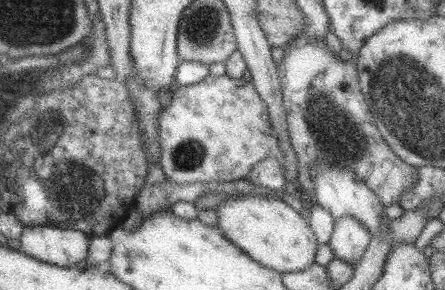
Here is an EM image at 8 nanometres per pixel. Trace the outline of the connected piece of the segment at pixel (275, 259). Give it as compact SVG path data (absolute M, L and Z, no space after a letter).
M234 195L217 207L217 214L225 236L260 264L282 274L302 272L316 264L320 243L310 228L306 213L294 210L284 200L276 196Z

